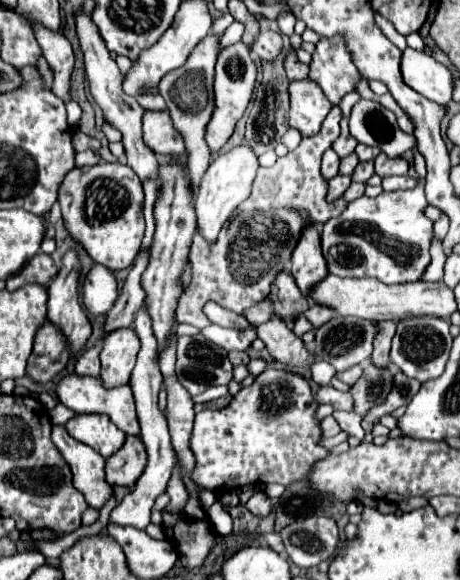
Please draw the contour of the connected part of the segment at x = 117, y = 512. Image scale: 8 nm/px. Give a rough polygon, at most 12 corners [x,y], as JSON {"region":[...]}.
{"region":[[146,306],[134,328],[142,342],[130,376],[146,472],[110,512],[110,524],[144,530],[166,490],[174,448],[158,408],[158,342]]}

